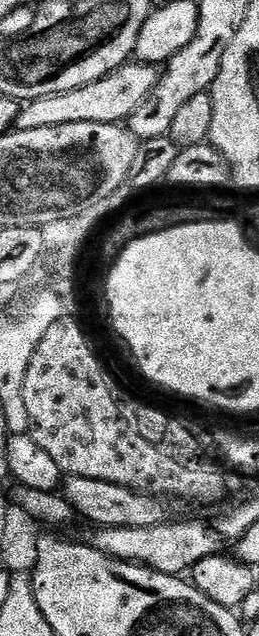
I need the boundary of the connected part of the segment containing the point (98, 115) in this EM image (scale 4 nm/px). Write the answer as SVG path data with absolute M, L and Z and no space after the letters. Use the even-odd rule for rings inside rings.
M140 63L120 65L114 73L109 73L87 87L79 87L75 91L67 91L22 104L16 128L23 131L35 131L35 127L55 127L63 123L112 125L124 122L151 95L151 91L157 86L158 76L158 70L152 65Z

